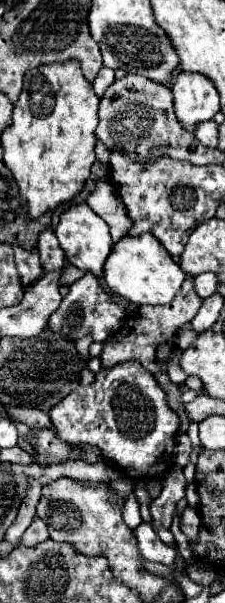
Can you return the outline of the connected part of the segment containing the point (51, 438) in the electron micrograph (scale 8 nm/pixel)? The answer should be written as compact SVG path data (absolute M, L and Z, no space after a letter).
M31 429L35 437L35 451L37 451L37 463L39 465L49 465L49 463L65 463L65 461L75 461L79 451L73 449L71 445L63 443L57 437L55 429Z

